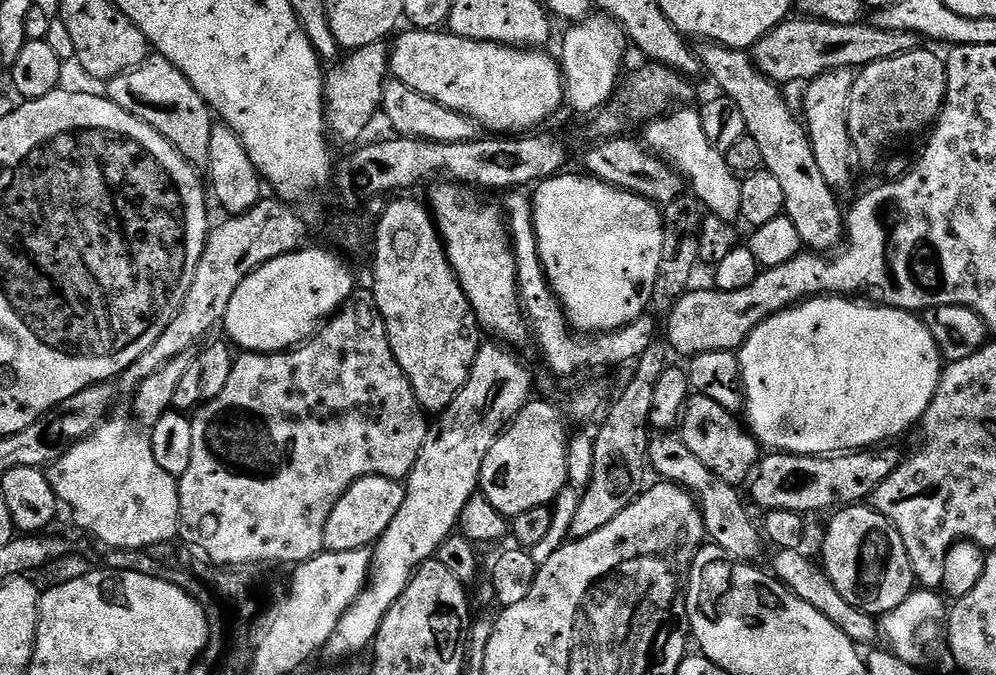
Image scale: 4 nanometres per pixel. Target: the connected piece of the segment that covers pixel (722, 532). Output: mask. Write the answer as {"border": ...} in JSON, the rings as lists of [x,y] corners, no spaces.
{"border":[[[660,434],[648,445],[648,463],[651,471],[656,471],[661,481],[675,482],[680,487],[685,488],[696,497],[697,504],[700,505],[700,512],[704,516],[704,530],[707,539],[713,544],[717,544],[722,550],[726,550],[733,560],[745,562],[755,561],[756,555],[760,552],[760,540],[762,532],[752,521],[750,513],[744,509],[744,504],[740,501],[737,485],[728,484],[722,478],[718,478],[706,466],[702,466],[695,454],[690,454],[688,447],[680,441],[679,435]]]}

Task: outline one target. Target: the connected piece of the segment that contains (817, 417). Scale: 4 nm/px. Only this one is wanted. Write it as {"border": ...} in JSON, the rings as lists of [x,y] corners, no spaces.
{"border":[[[817,296],[809,298],[784,312],[774,314],[766,322],[762,322],[746,338],[746,342],[738,350],[740,357],[740,381],[744,384],[744,407],[748,412],[747,427],[765,449],[772,452],[786,452],[789,456],[831,456],[845,452],[863,452],[877,446],[896,442],[912,427],[923,421],[926,410],[938,390],[938,382],[942,371],[940,347],[934,342],[934,334],[924,324],[917,313],[904,312],[901,308],[886,308],[871,302],[857,302],[842,296]]]}

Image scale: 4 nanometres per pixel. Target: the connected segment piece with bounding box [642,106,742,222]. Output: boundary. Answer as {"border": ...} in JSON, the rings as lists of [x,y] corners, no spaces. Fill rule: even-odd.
{"border":[[[684,106],[653,119],[649,124],[652,125],[642,135],[643,143],[680,173],[687,187],[688,184],[692,187],[689,188],[691,195],[719,220],[739,221],[742,206],[741,177],[730,170],[724,153],[714,150],[714,146],[706,142],[706,130],[702,130],[699,111],[691,112],[688,106]],[[680,110],[681,112],[676,112]]]}

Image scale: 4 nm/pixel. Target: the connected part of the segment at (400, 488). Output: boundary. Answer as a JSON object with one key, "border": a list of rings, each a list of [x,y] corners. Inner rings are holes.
{"border":[[[367,476],[354,482],[354,486],[350,486],[350,490],[346,490],[346,494],[336,501],[334,510],[330,510],[330,518],[326,518],[324,551],[345,552],[375,545],[400,509],[404,489],[403,483],[385,476]]]}

